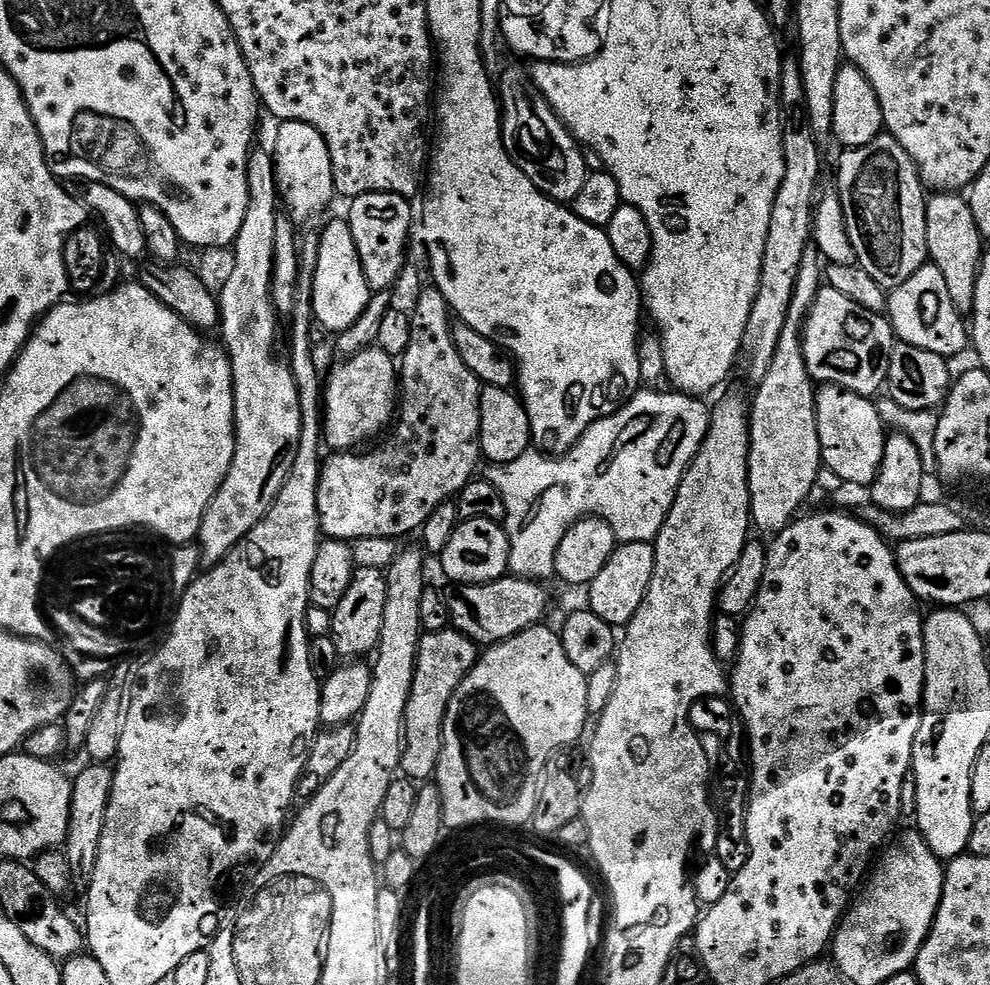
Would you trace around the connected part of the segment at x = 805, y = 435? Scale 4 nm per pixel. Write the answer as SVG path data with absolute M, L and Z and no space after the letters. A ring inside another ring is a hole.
M809 246L798 270L798 282L794 286L794 298L790 298L790 314L786 314L786 326L782 326L782 338L778 338L778 350L774 350L774 362L766 370L766 378L755 385L756 397L750 400L748 429L750 430L750 454L748 455L748 489L752 507L751 523L760 532L775 534L787 528L797 519L800 507L808 500L812 487L817 487L822 476L820 439L816 421L817 385L806 366L804 357L804 323L818 298L826 272L822 267L822 257L815 247Z

